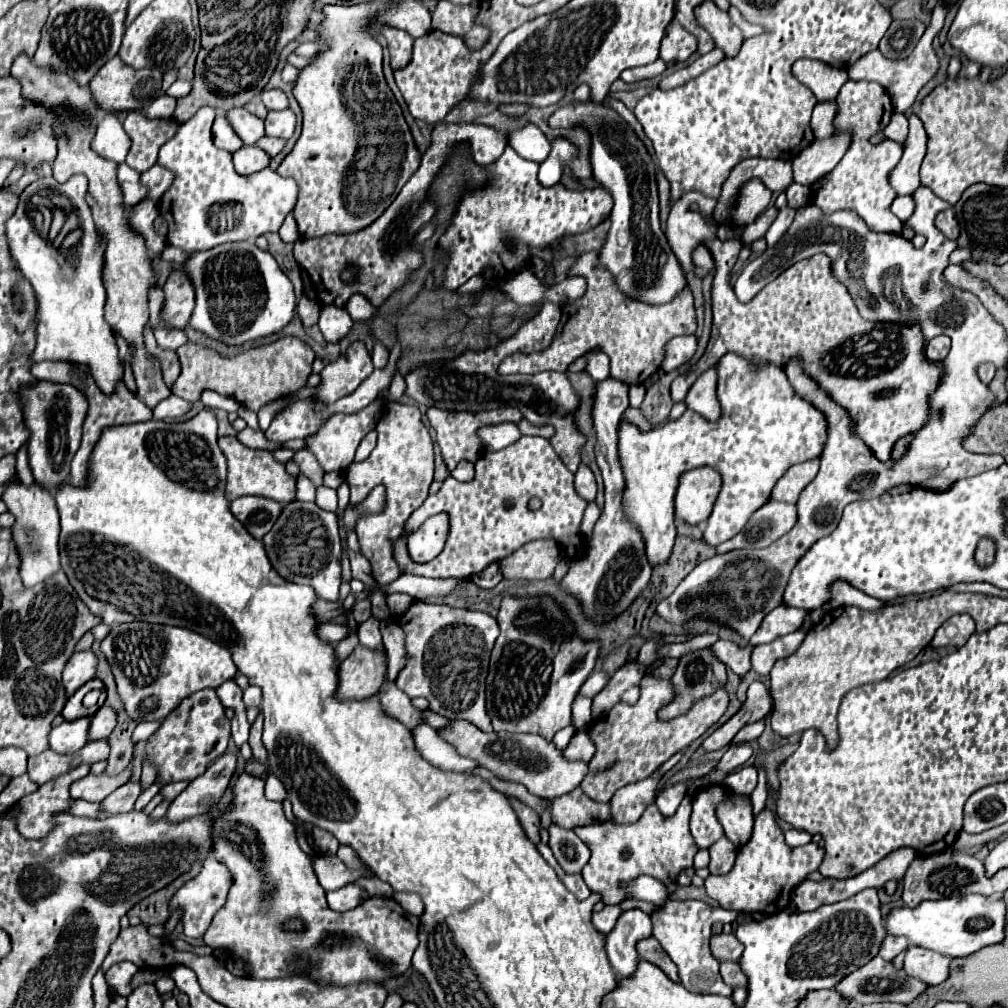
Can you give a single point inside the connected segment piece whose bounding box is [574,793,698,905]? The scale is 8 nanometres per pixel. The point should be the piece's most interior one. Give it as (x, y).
(619, 853)

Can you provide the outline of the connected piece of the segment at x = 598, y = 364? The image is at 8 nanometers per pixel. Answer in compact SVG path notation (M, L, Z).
M600 351L600 353L588 353L586 355L586 373L598 381L598 379L606 379L610 373L608 373L608 367L610 367L610 359Z

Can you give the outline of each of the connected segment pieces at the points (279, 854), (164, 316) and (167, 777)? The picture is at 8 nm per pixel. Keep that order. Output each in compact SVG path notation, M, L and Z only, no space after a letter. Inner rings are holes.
M242 773L236 781L234 781L234 787L232 787L232 803L230 807L212 821L212 827L210 827L210 833L212 833L212 851L210 851L210 857L214 857L216 861L220 861L222 865L228 867L230 871L230 877L232 877L232 887L228 891L228 897L226 897L226 903L222 909L218 909L218 913L214 915L212 919L212 925L208 927L208 935L206 935L206 945L210 947L216 947L216 949L222 949L226 951L226 955L230 957L236 957L236 959L242 959L248 963L250 971L252 971L252 977L254 979L284 979L284 977L306 977L310 981L314 981L316 985L324 987L324 985L340 985L340 987L348 987L348 985L356 985L356 983L362 983L362 981L372 981L372 983L384 983L386 979L390 977L398 977L398 975L404 975L408 969L410 969L410 961L412 961L412 955L418 947L418 923L416 923L416 917L406 913L394 899L382 899L382 897L372 897L372 899L366 899L364 903L360 903L356 909L352 911L346 911L346 913L334 913L332 909L328 909L328 903L326 903L326 891L320 887L318 883L318 877L314 873L314 861L312 861L312 855L304 853L296 841L296 833L294 833L294 827L292 823L288 823L284 811L282 811L282 803L278 801L268 801L264 797L264 779L260 777L252 777L248 773ZM288 919L302 919L306 923L306 929L304 931L288 931L284 929L284 921ZM290 963L296 963L300 967L306 967L304 971L298 971L298 973L292 973L288 969Z
M174 271L168 275L164 283L164 305L160 311L160 319L170 329L184 329L188 325L188 315L194 307L192 287L188 277L182 271Z
M200 689L182 699L182 703L172 709L172 713L162 719L160 727L146 739L144 763L148 761L154 765L162 783L192 781L224 755L232 735L230 723L232 721L226 717L226 707L220 703L216 689Z

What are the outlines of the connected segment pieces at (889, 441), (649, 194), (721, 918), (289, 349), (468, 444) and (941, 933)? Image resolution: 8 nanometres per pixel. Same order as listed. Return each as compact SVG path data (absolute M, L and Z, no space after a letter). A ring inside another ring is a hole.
M716 238L714 243L706 245L716 261L712 335L702 359L688 373L674 379L674 403L682 401L696 377L714 367L724 353L736 353L748 359L752 367L776 365L780 369L798 357L802 371L810 375L834 403L848 411L850 419L858 425L858 437L864 439L880 461L890 457L890 449L902 435L914 433L926 423L926 401L934 387L938 387L940 369L938 363L930 365L922 357L922 333L918 327L864 321L848 291L832 279L830 257L824 253L794 263L750 303L740 303L734 297L728 275L738 259L742 241Z
M584 103L576 107L566 105L550 117L550 127L570 127L576 123L590 129L594 179L602 183L614 199L614 207L610 211L610 231L598 253L598 263L612 273L618 289L626 297L648 305L670 303L686 289L686 277L660 227L656 167L650 155L626 121L604 103Z
M668 899L662 907L650 913L652 921L652 935L658 939L662 949L670 955L670 959L678 965L680 983L692 993L714 993L714 995L732 995L732 987L728 987L718 971L718 961L712 957L708 941L710 929L716 922L733 923L739 911L726 910L722 907L712 907L704 901L686 899L686 901L672 901Z
M284 337L272 345L244 351L242 355L236 355L232 359L224 359L216 351L200 347L196 343L186 343L184 347L180 347L180 351L176 351L176 355L180 357L182 373L172 387L174 395L192 403L200 399L200 393L204 389L214 389L236 399L240 405L252 411L258 411L262 405L304 387L308 375L312 373L314 361L314 351L296 337Z
M430 407L426 411L426 417L428 417L430 425L436 429L436 441L440 445L440 449L442 449L444 463L452 471L460 459L468 459L468 461L474 463L482 455L482 445L480 445L480 439L476 437L476 429L480 429L484 425L490 425L490 423L502 423L502 421L518 423L522 419L522 413L516 411L514 407L492 409L492 411L478 411L478 413L448 413L448 411Z
M964 895L940 901L922 901L918 907L894 907L886 917L886 933L906 937L916 947L926 947L948 957L966 957L986 945L1004 939L1006 907L1002 899L990 901L984 895Z

